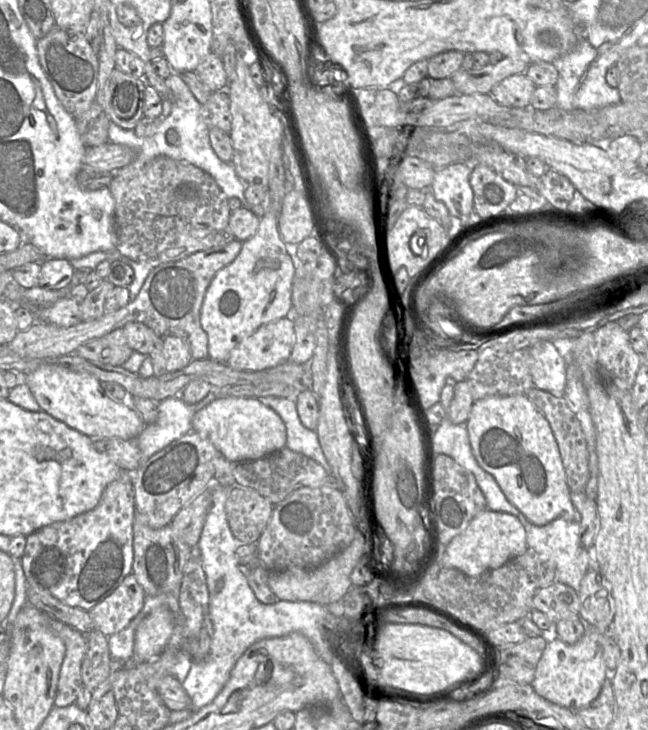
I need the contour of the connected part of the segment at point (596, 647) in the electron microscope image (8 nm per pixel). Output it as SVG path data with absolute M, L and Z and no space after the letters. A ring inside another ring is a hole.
M585 624L585 634L575 644L567 644L558 638L548 642L531 683L536 693L548 701L572 711L578 711L595 700L604 684L607 670L603 659L602 633L610 632L599 632L594 627Z

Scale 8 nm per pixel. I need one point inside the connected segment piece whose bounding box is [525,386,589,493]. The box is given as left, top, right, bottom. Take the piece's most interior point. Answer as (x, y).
(566, 428)

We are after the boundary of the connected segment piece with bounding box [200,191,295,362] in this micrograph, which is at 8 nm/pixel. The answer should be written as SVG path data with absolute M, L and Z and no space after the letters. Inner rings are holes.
M269 191L268 199L261 204L265 215L260 218L256 233L242 243L235 260L216 273L202 304L200 322L208 336L208 357L217 362L226 362L231 350L242 340L262 325L286 317L292 307L291 290L295 268L278 230L279 207L271 201Z

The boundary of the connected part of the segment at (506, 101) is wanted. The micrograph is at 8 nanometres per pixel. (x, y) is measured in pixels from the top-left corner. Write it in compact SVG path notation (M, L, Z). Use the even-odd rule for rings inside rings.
M526 74L509 76L499 82L490 94L505 107L530 108L530 101L537 86Z

